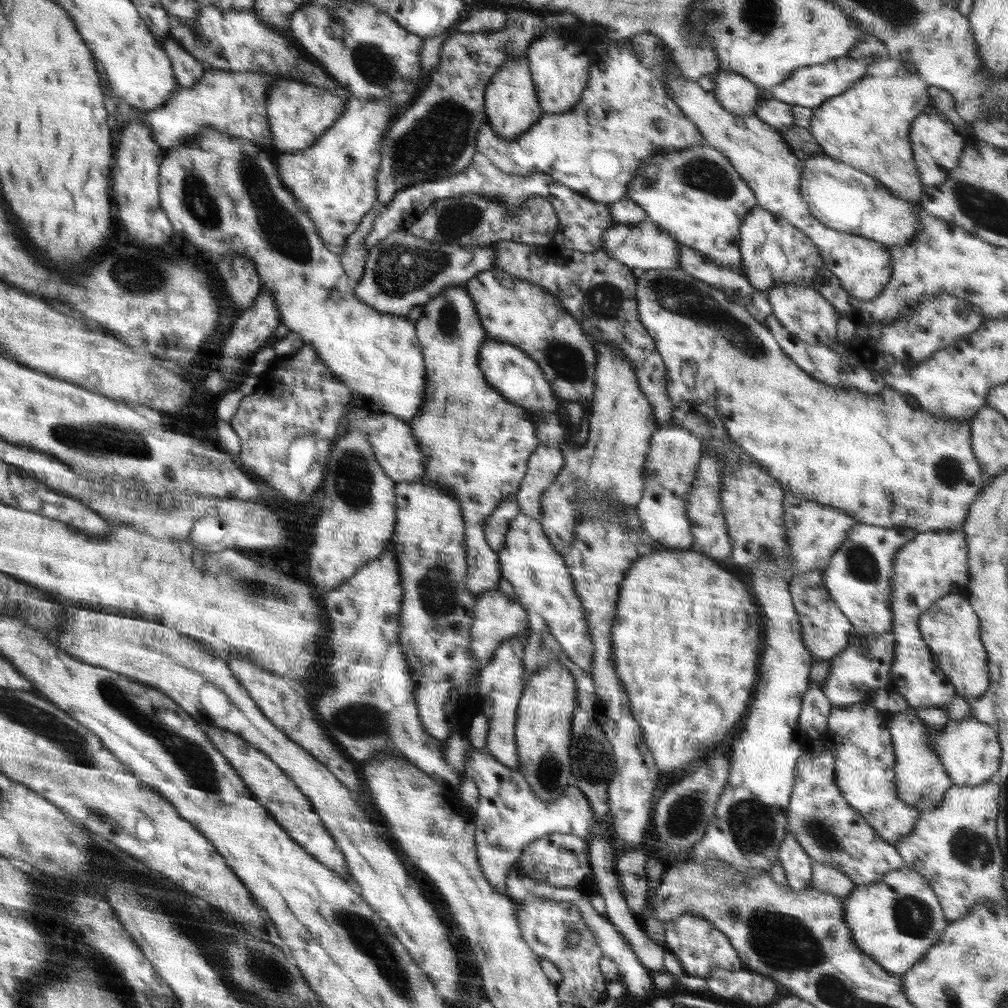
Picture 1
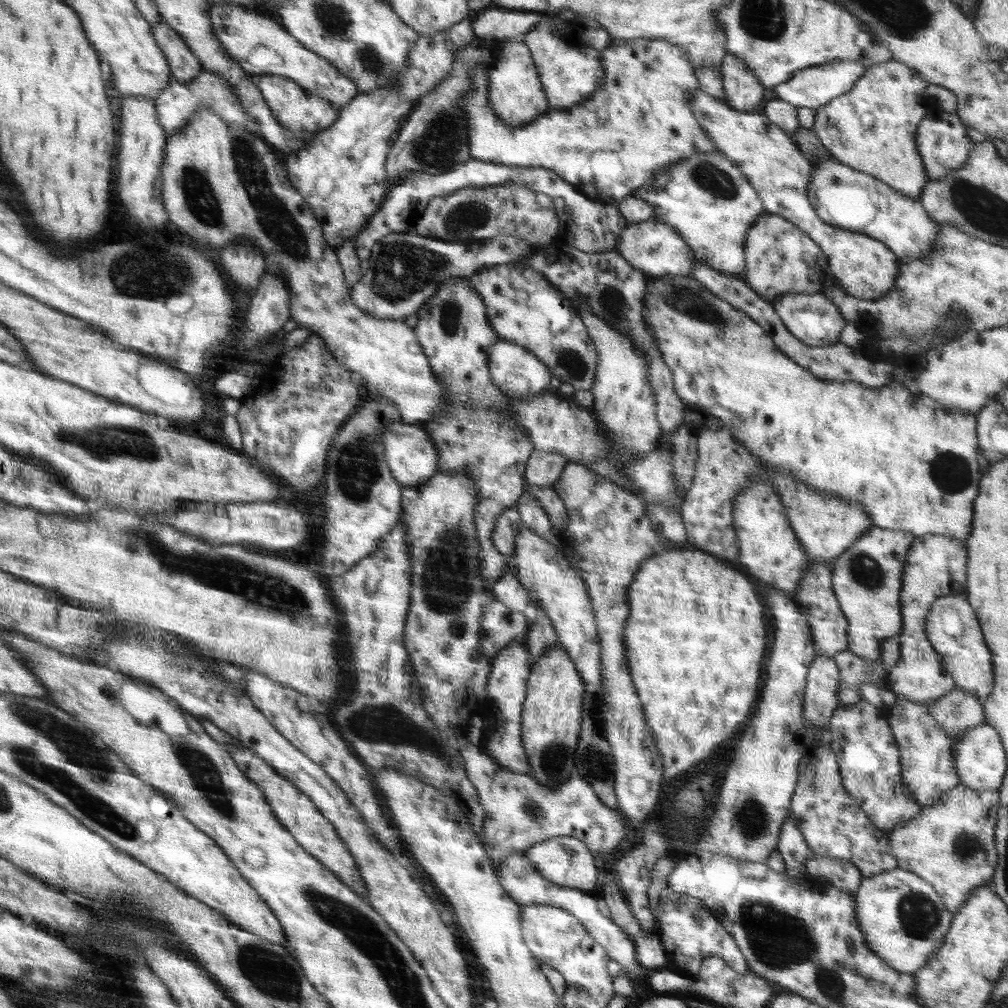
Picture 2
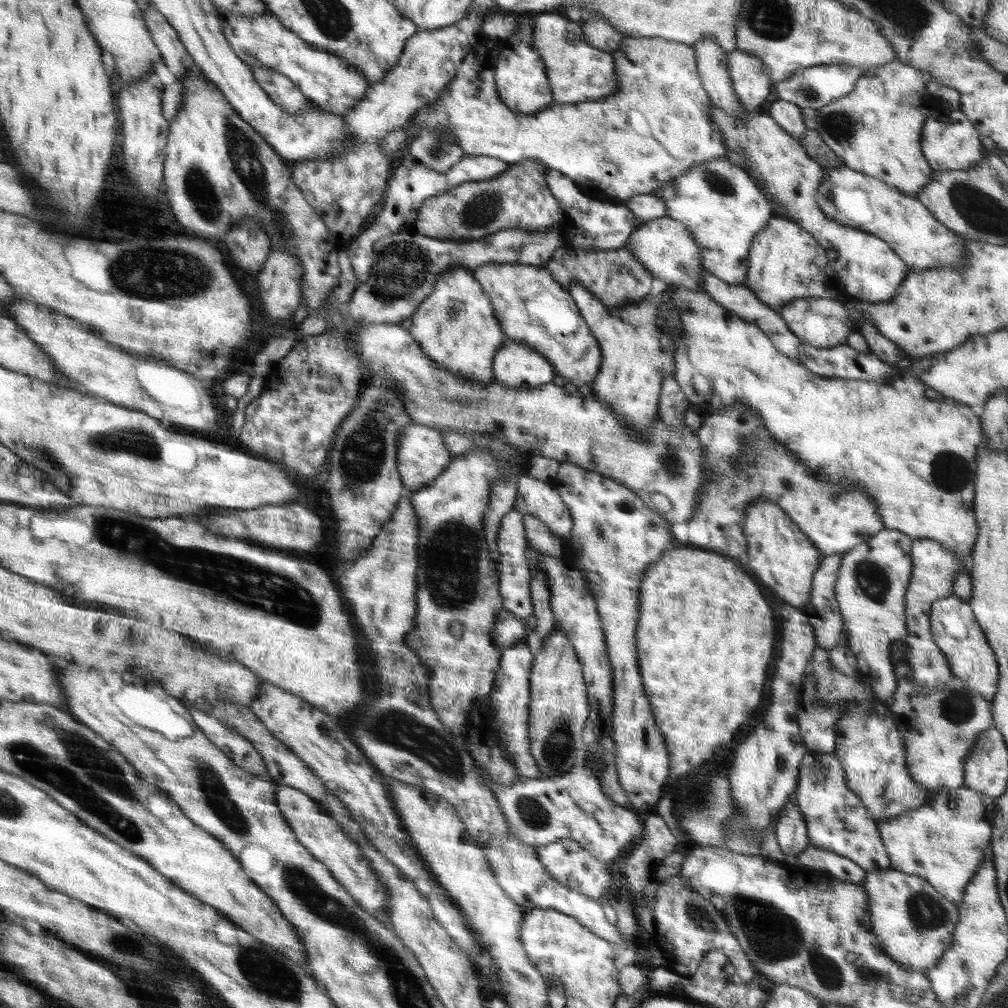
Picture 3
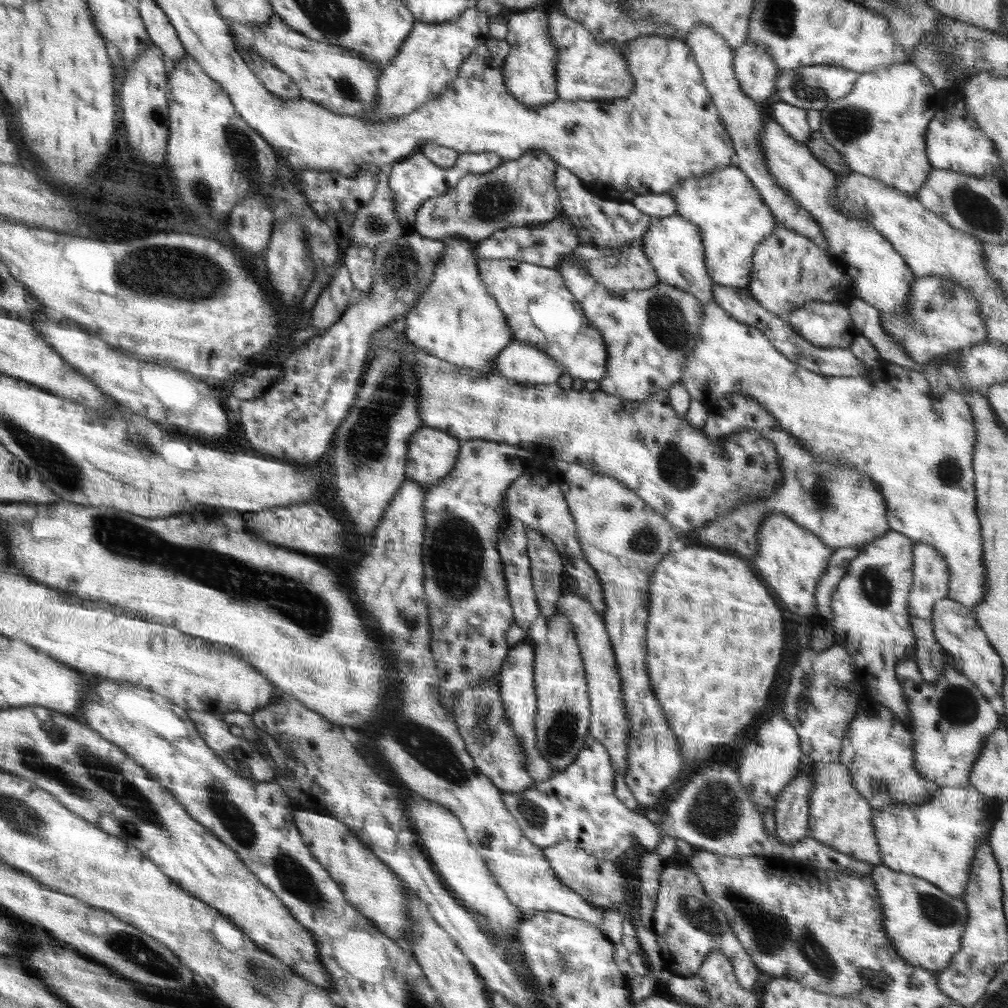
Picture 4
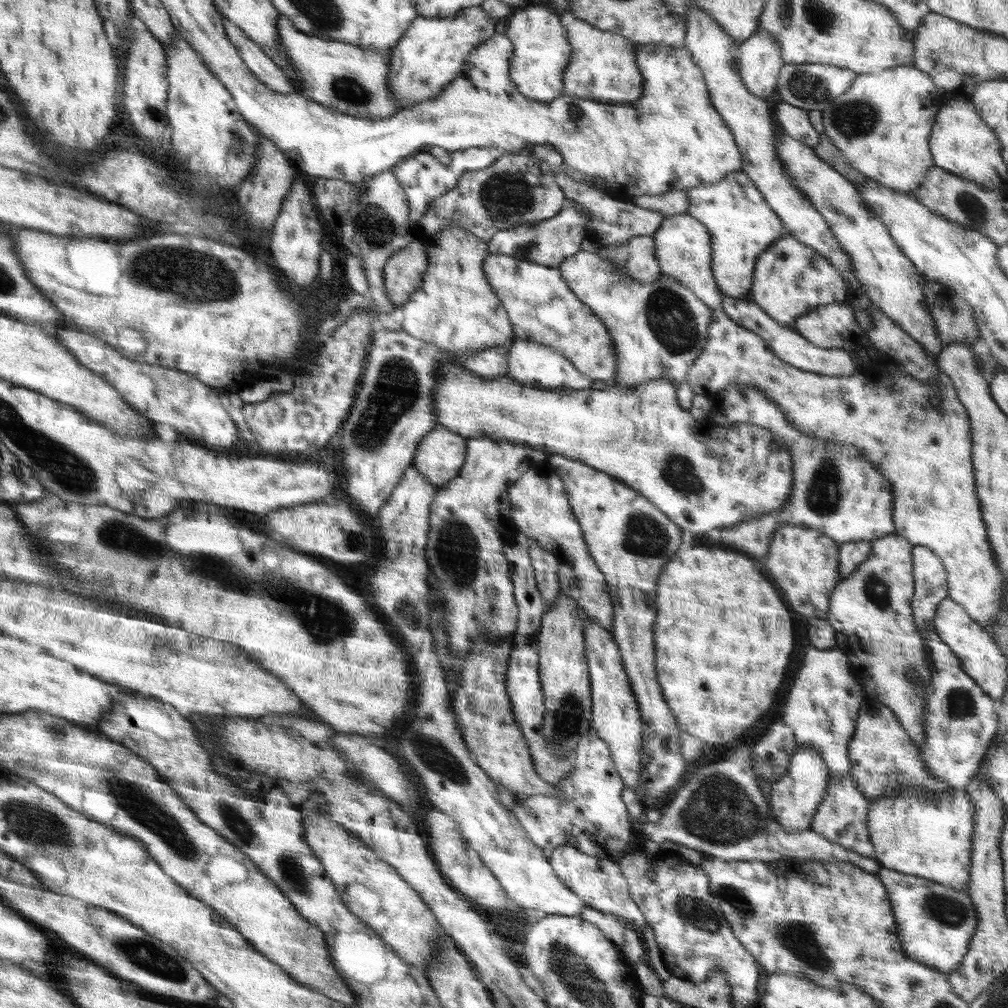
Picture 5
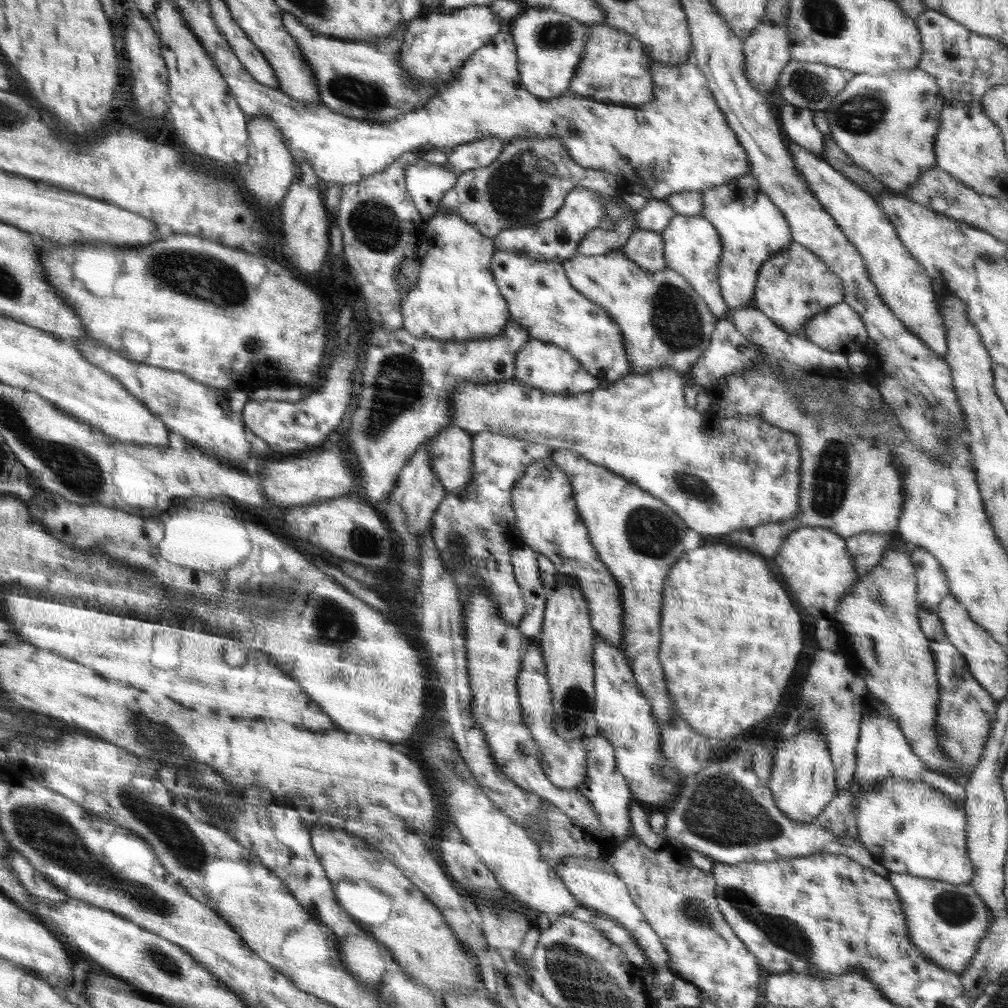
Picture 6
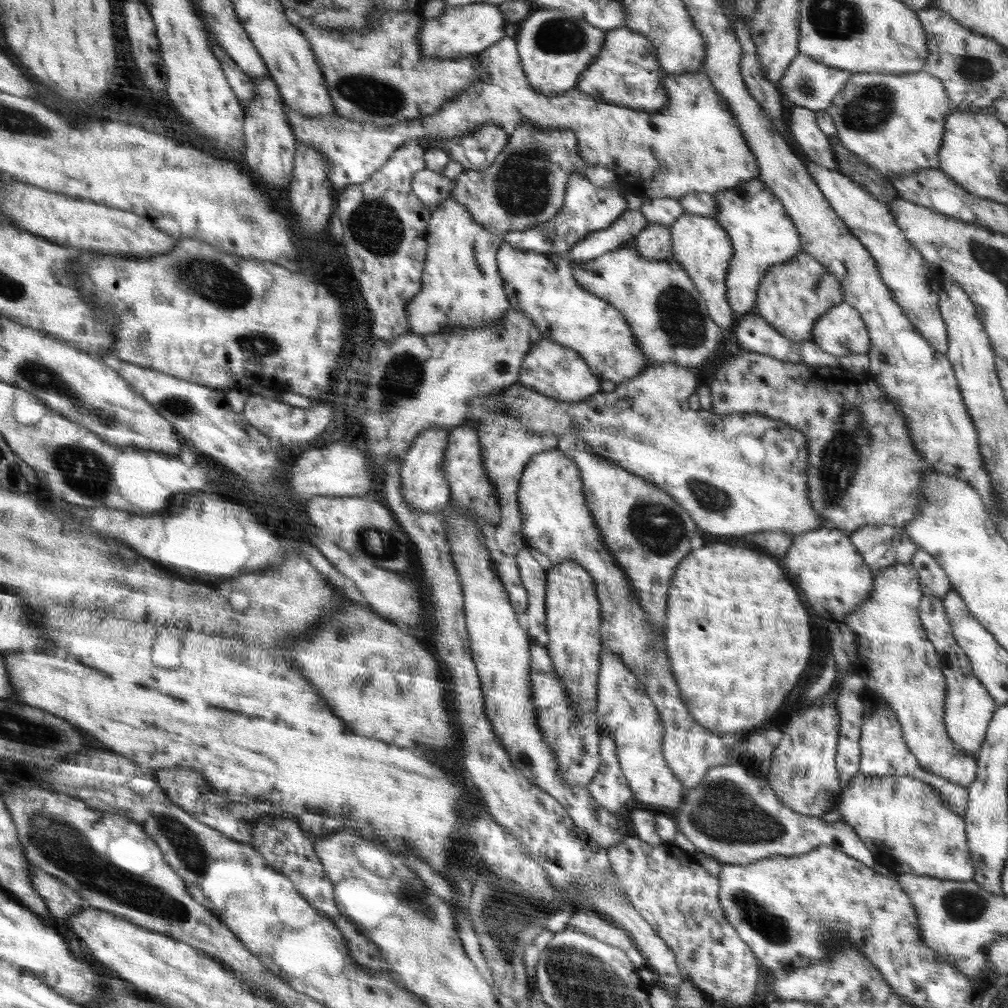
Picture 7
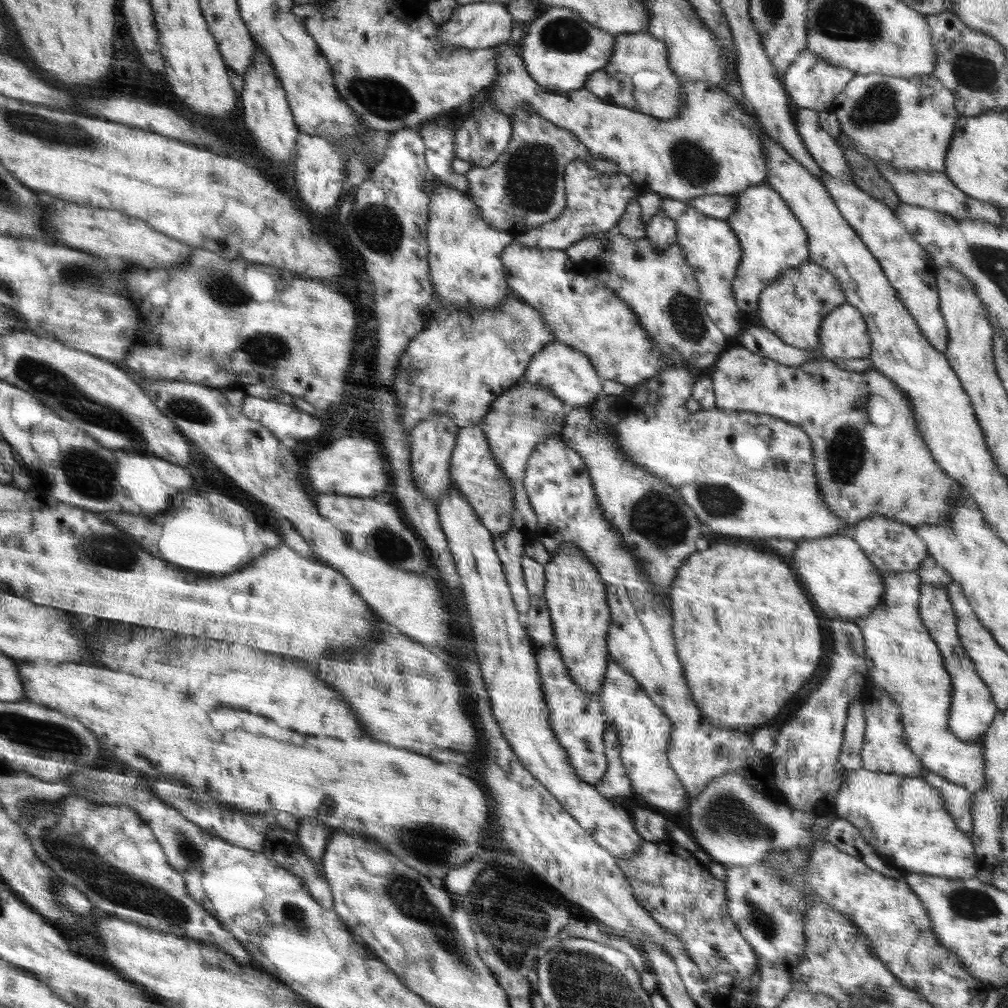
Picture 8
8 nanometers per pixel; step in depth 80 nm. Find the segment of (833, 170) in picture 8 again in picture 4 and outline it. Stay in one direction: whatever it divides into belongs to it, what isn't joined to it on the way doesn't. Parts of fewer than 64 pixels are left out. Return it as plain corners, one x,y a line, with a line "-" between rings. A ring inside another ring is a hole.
779,101
771,108
772,116
777,124
796,140
806,142
812,132
808,125
807,112
802,108

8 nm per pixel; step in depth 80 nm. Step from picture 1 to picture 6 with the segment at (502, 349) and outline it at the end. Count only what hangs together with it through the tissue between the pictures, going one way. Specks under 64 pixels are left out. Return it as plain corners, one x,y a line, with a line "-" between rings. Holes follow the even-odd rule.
528,339
528,342
523,344
523,348
516,353
513,378
538,390
565,397
587,393
600,387
599,380
592,376
567,350
536,339

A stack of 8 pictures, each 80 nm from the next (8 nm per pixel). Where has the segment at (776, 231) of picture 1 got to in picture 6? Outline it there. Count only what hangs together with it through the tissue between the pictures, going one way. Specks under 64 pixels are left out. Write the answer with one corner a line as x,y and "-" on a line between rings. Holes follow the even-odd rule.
792,241
780,254
768,258
760,265
755,282
753,305
771,318
781,329
795,335
803,335
805,322
823,313
831,306
844,302
844,285
811,250

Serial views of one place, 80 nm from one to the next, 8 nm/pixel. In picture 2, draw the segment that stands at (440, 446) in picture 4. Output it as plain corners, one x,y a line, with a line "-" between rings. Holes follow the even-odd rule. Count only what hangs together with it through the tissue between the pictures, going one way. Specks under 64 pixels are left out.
404,421
392,422
390,426
381,428
381,444
383,444
383,452
390,473
401,486
424,484
424,482
428,482
428,478
438,474
440,456
435,443
431,441
422,424
408,424

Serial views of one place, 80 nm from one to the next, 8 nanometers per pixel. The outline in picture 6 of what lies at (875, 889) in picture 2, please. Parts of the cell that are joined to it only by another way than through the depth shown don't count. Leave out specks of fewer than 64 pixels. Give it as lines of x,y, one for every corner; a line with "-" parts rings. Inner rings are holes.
892,873
886,876
896,889
904,916
907,918
907,936
916,944
916,949
924,955
930,963
944,969
962,973
968,970
968,964
976,958
980,942
986,938
989,924
992,920
991,912
976,891
967,884
950,884
936,879
922,878
906,873

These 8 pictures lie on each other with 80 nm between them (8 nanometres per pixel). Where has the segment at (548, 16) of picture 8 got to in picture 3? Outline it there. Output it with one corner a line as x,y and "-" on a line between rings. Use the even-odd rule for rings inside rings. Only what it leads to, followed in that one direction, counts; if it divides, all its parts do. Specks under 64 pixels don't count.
538,13
519,14
516,18
517,30
504,42
505,51
499,52
495,66
494,82
500,100
512,111
512,113
522,113
522,115
535,115
544,108
553,104
551,88
549,87
548,72
545,71
542,57
536,53
532,47
533,30
536,25

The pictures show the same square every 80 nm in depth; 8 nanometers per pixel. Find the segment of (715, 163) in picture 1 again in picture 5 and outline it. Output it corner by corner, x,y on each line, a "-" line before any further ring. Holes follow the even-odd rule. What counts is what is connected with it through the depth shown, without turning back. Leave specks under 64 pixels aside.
742,170
724,178
687,189
687,214
704,224
711,236
711,269
722,294
732,298
750,297
753,272
760,254
785,232
780,217
766,204
762,193

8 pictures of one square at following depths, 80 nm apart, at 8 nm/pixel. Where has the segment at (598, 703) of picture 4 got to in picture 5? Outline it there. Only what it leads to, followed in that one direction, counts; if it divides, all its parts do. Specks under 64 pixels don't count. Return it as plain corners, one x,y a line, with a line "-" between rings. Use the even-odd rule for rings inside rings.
583,611
580,617
582,617
585,657
589,670
593,704
590,729
609,746
612,760
623,783
637,792
639,786
643,785
639,768
641,767
643,741
646,738
640,711
632,694
631,684
613,636
597,622
589,619

